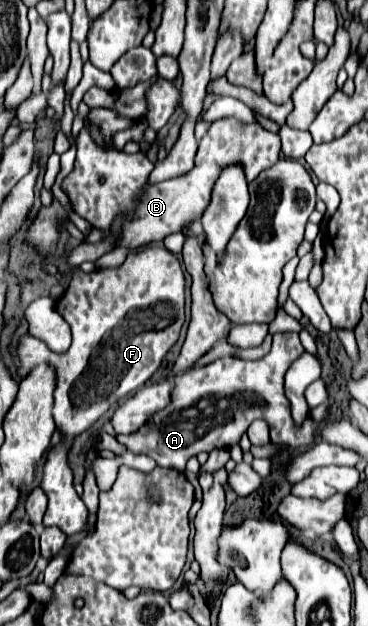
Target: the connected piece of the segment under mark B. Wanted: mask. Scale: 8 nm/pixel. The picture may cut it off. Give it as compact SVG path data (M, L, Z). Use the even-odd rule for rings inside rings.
M89 109L87 125L77 135L77 157L73 171L61 181L61 189L67 193L73 211L81 215L93 229L99 229L103 233L103 239L111 235L113 221L121 217L123 235L119 237L115 247L125 249L127 253L133 253L137 247L163 241L169 233L177 233L185 225L199 219L205 207L209 205L213 183L223 167L231 163L241 163L247 169L247 181L251 183L263 169L275 165L281 153L281 141L277 133L267 131L259 123L247 124L227 117L213 121L209 131L201 139L193 171L179 179L147 185L154 164L141 153L127 155L125 151L117 151L111 143L113 135L123 129L129 129L131 123L131 119L117 115L117 111L113 109ZM93 127L97 127L103 135L105 147L95 143L91 131ZM99 177L105 177L105 183L99 183Z

